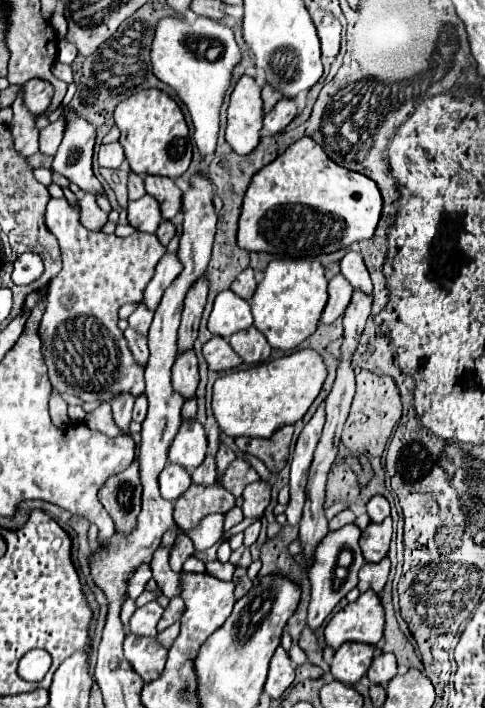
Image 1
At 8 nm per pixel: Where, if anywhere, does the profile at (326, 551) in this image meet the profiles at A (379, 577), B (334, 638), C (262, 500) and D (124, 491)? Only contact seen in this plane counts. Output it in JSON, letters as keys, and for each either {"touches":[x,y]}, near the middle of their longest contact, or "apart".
{"A":{"touches":[358,573]},"B":{"touches":[326,620]},"C":"apart","D":"apart"}

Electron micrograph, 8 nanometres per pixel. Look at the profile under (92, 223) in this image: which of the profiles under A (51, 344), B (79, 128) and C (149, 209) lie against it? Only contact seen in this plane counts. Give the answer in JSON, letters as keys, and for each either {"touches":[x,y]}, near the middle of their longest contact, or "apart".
{"A":{"touches":[81,221]},"B":{"touches":[89,193]},"C":"apart"}

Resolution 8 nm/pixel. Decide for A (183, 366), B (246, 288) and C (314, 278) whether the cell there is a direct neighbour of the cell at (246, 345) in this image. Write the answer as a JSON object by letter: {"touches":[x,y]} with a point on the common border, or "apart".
{"A":"apart","B":"apart","C":{"touches":[263,335]}}

